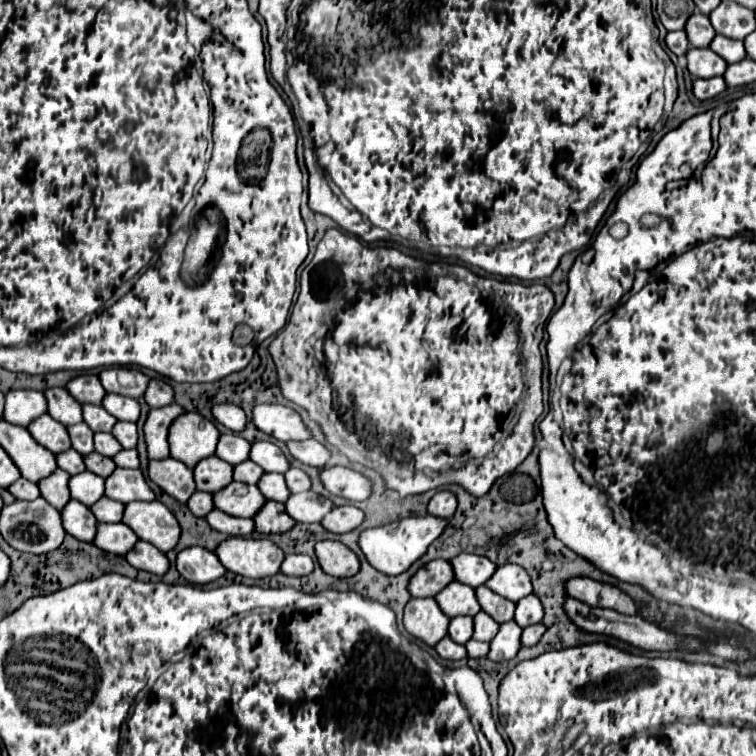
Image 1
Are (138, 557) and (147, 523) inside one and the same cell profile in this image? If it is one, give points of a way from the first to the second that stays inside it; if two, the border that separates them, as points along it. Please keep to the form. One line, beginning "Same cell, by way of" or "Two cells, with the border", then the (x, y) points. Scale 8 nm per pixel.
Two cells, with the border (139, 540), (150, 542), (151, 544), (153, 544), (153, 546), (156, 546), (159, 550), (161, 550), (161, 552), (166, 553)

